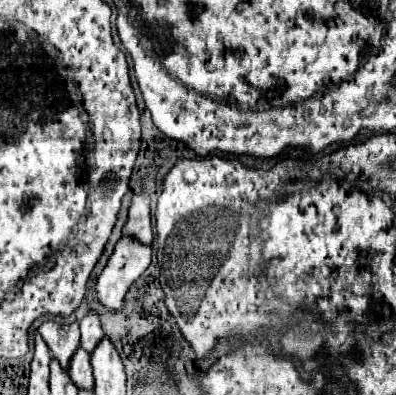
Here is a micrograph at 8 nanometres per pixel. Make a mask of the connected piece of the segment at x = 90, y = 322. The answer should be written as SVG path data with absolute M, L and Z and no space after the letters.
M86 313L86 317L80 321L80 331L82 331L82 349L92 353L96 345L102 341L104 333L100 327L100 319L96 313Z

